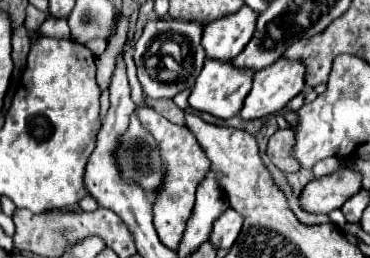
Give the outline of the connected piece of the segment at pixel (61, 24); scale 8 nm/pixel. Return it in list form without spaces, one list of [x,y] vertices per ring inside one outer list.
[[[49,17],[41,29],[39,29],[41,35],[47,35],[47,37],[55,37],[55,39],[71,39],[71,33],[69,33],[69,25],[65,19],[53,19]]]

